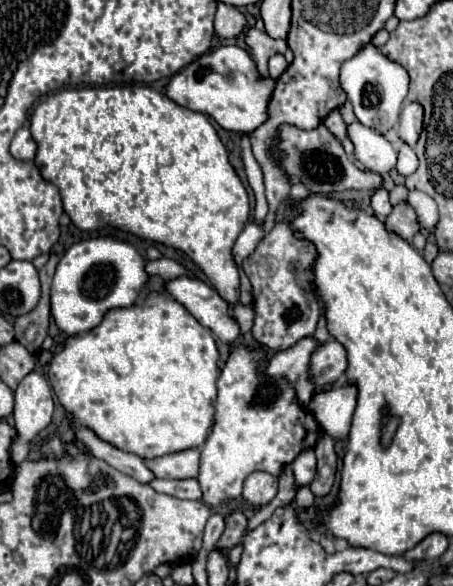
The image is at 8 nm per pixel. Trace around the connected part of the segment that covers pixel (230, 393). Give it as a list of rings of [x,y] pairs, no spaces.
[[[244,346],[232,348],[232,354],[230,354],[220,378],[218,378],[216,416],[214,416],[212,432],[210,432],[206,444],[202,446],[200,474],[198,474],[198,482],[202,486],[202,500],[208,506],[218,506],[222,500],[232,500],[232,498],[240,497],[240,494],[242,494],[242,482],[254,470],[264,470],[264,472],[270,472],[270,474],[278,476],[282,466],[290,464],[302,450],[312,448],[316,444],[316,440],[320,438],[322,430],[320,430],[318,422],[314,420],[314,416],[310,412],[306,412],[306,410],[302,410],[298,406],[294,388],[290,384],[286,384],[286,380],[278,380],[280,394],[278,394],[278,398],[272,404],[258,406],[255,400],[258,386],[262,382],[262,374],[258,374],[258,362],[260,360],[264,360],[264,352],[262,350],[250,352]]]

